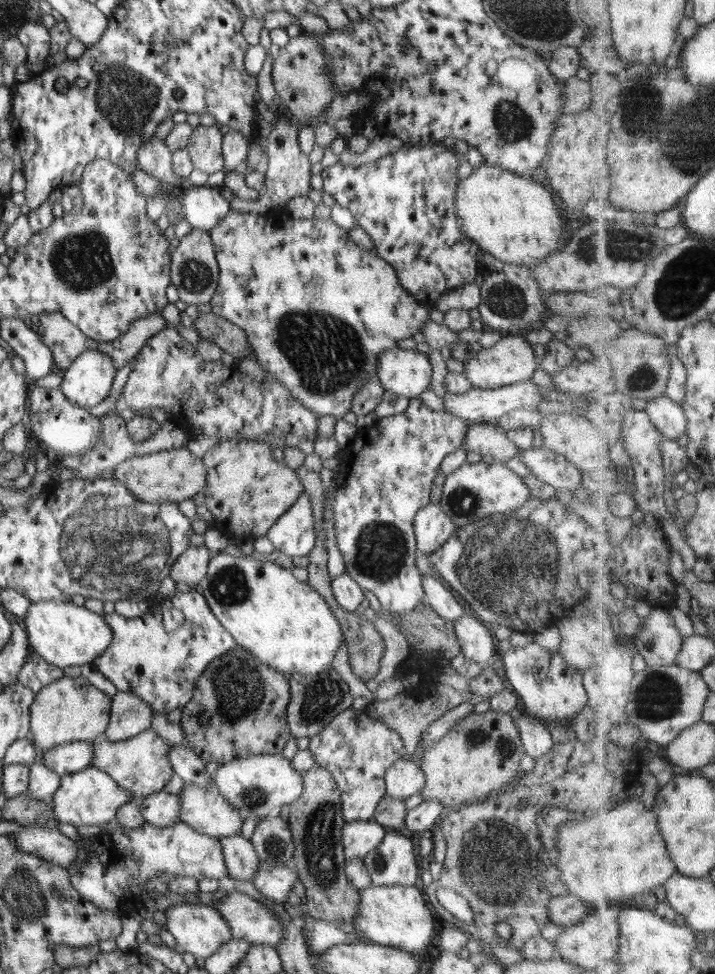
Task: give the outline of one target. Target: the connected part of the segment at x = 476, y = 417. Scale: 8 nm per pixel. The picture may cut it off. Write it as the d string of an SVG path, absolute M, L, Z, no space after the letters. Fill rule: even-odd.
M528 380L497 389L480 389L473 386L470 390L462 392L461 394L451 394L447 391L447 394L445 394L443 398L444 411L448 414L452 414L452 416L456 416L456 418L460 418L460 420L464 421L468 426L487 422L494 423L498 418L508 414L509 410L513 409L507 408L506 402L512 404L512 400L516 400L516 404L518 404L518 398L520 398L520 404L522 404L522 402L528 402L530 408L533 409L534 404L540 402L541 396L539 386L536 385L536 388L534 388L534 386L535 384L532 380Z

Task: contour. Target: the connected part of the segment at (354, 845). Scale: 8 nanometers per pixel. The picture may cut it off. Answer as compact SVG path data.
M357 820L343 826L342 844L346 860L364 859L374 850L389 831L374 820Z

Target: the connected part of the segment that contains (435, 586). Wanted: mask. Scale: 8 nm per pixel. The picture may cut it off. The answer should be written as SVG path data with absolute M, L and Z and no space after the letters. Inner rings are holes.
M427 574L422 579L422 586L425 590L425 602L442 618L454 622L466 614L456 596L438 579L434 579L433 576Z

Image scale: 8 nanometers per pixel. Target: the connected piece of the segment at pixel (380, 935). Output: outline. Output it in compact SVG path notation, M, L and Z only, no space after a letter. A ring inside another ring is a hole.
M376 886L360 892L358 916L354 929L362 931L372 943L420 954L429 947L434 936L434 920L420 889L413 886Z

